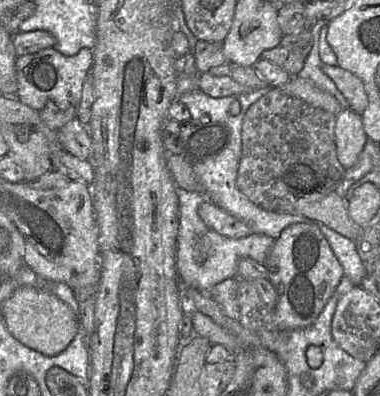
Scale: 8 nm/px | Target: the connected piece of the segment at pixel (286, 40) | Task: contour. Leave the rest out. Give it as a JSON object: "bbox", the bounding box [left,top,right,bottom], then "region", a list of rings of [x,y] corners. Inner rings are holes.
{"bbox":[261,29,312,77],"region":[[[303,29],[300,33],[283,36],[279,45],[265,50],[261,58],[278,65],[294,77],[303,69],[312,46],[311,30]]]}

